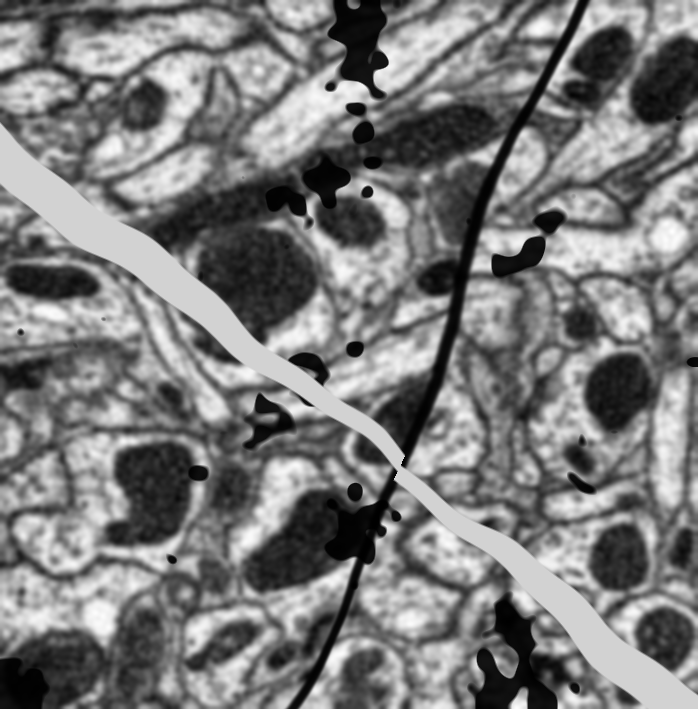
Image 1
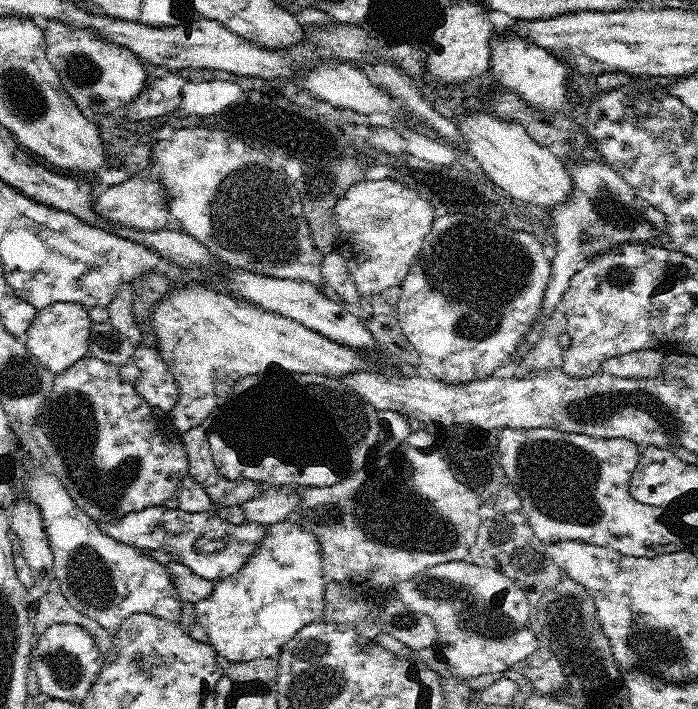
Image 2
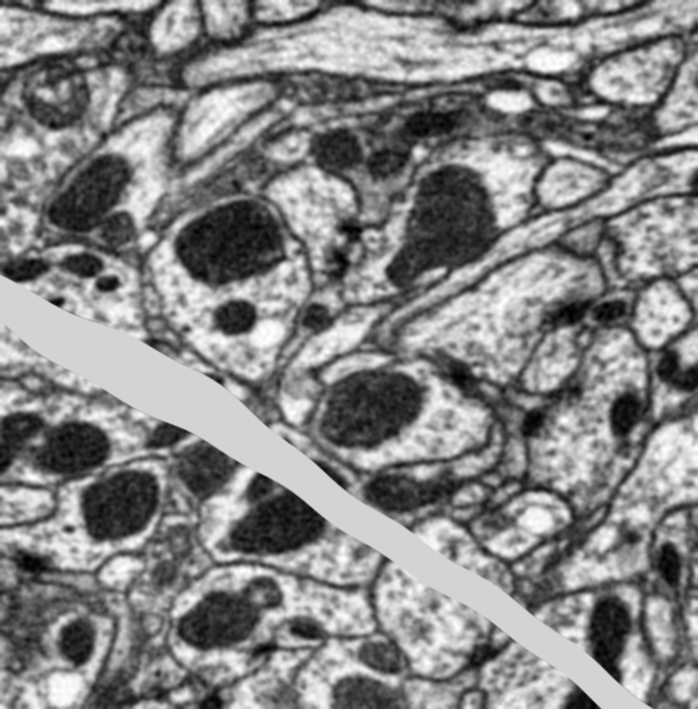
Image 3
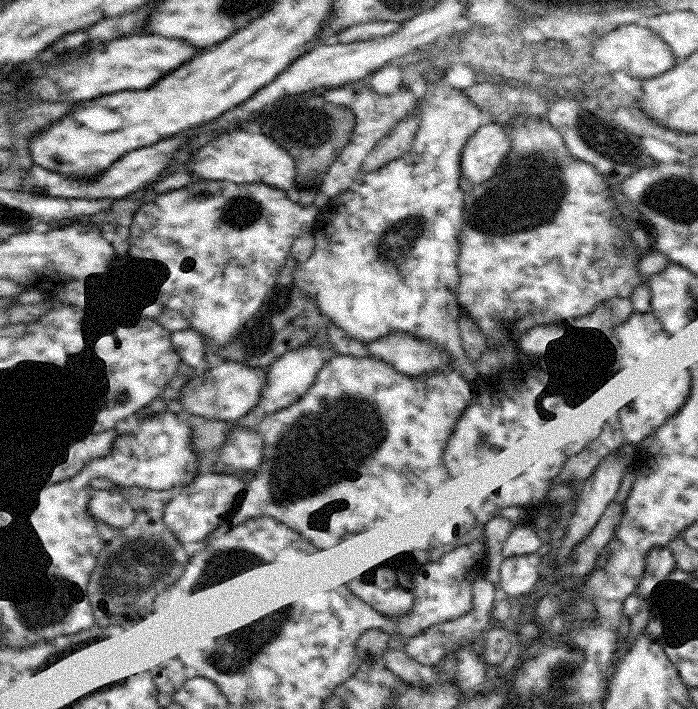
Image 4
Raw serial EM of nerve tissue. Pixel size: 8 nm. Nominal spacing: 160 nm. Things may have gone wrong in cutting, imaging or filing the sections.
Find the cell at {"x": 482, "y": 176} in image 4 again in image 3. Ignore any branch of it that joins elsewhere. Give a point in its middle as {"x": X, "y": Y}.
{"x": 565, "y": 183}

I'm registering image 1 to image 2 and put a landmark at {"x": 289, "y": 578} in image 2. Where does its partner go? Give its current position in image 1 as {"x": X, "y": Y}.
{"x": 399, "y": 581}

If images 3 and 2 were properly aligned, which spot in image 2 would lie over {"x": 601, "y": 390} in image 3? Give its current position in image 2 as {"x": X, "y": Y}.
{"x": 105, "y": 415}

